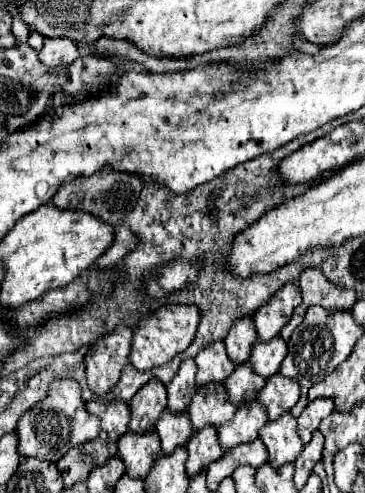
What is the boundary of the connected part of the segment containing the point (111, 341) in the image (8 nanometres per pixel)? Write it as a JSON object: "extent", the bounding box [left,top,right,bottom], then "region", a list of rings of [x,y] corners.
{"extent":[84,326,132,394],"region":[[[118,326],[114,332],[102,336],[92,344],[92,352],[84,356],[88,386],[94,394],[106,394],[120,378],[122,368],[128,364],[132,330]]]}

